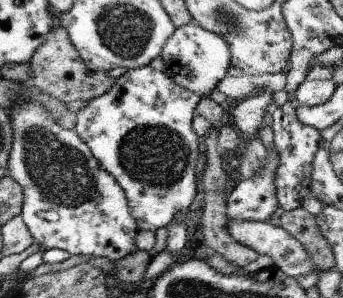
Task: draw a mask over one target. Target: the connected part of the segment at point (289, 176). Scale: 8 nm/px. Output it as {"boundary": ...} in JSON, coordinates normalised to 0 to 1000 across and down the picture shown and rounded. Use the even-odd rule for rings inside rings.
{"boundary":[[[834,339],[819,356],[790,369],[790,436],[796,463],[796,490],[808,513],[808,557],[802,557],[802,584],[796,584],[796,624],[802,624],[802,664],[808,664],[810,691],[825,705],[854,705],[878,695],[878,681],[889,664],[901,664],[907,638],[907,567],[913,523],[924,510],[924,483],[930,483],[930,436],[913,423],[878,416],[860,396],[860,342]]]}

